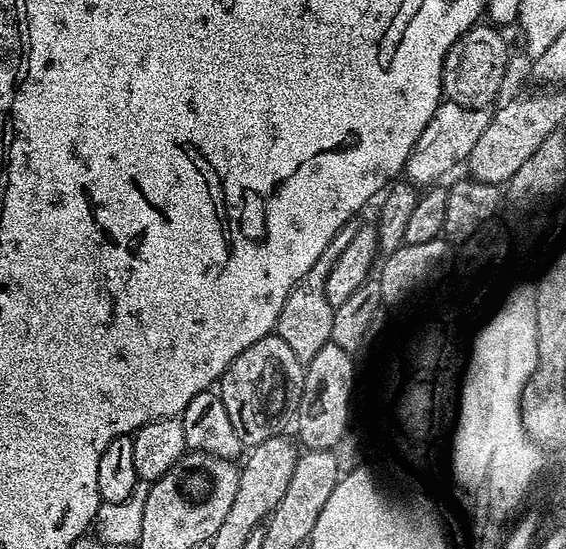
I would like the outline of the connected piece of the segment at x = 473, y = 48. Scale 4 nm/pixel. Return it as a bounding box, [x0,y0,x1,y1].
[442,23,506,108]

